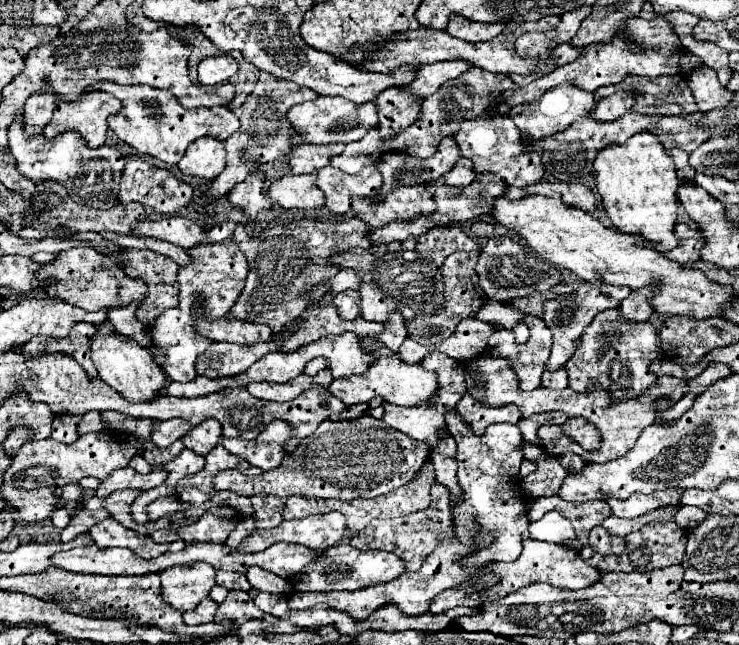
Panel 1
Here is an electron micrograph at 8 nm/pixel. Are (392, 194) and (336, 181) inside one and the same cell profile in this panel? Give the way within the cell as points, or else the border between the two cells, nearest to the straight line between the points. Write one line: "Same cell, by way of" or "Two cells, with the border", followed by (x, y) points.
Two cells, with the border (352, 208), (352, 201), (356, 197), (366, 199), (378, 198), (381, 186), (383, 185), (383, 175), (377, 163)

